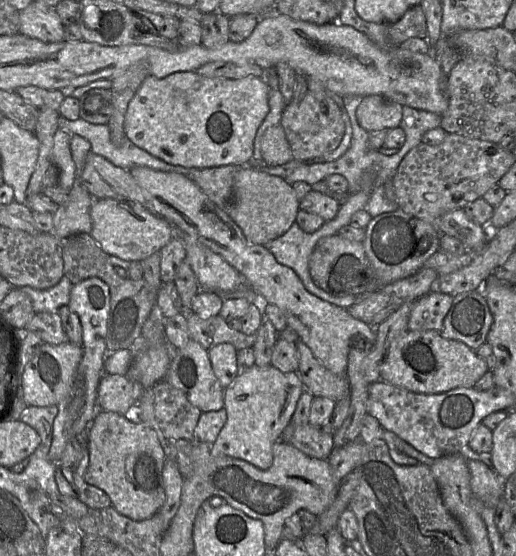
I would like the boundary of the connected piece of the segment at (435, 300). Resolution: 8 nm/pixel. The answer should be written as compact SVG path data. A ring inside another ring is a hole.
M430 292L414 302L408 319L408 330L441 332L444 319L451 308L453 296Z

